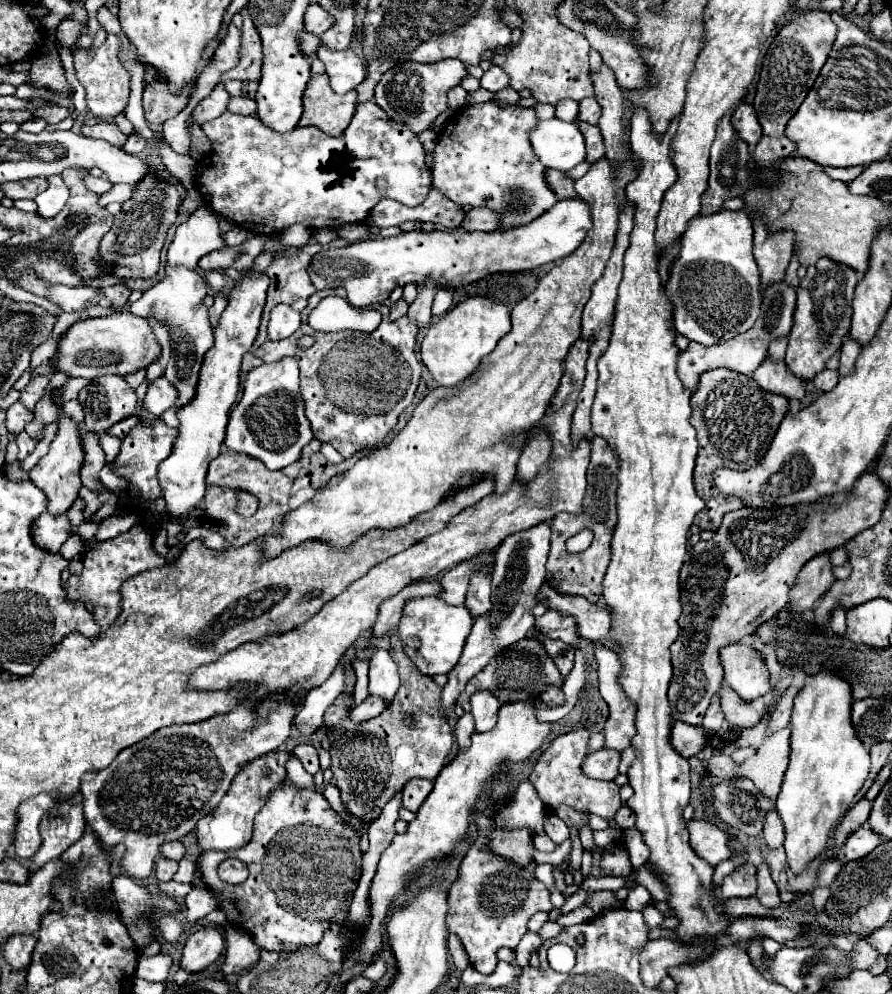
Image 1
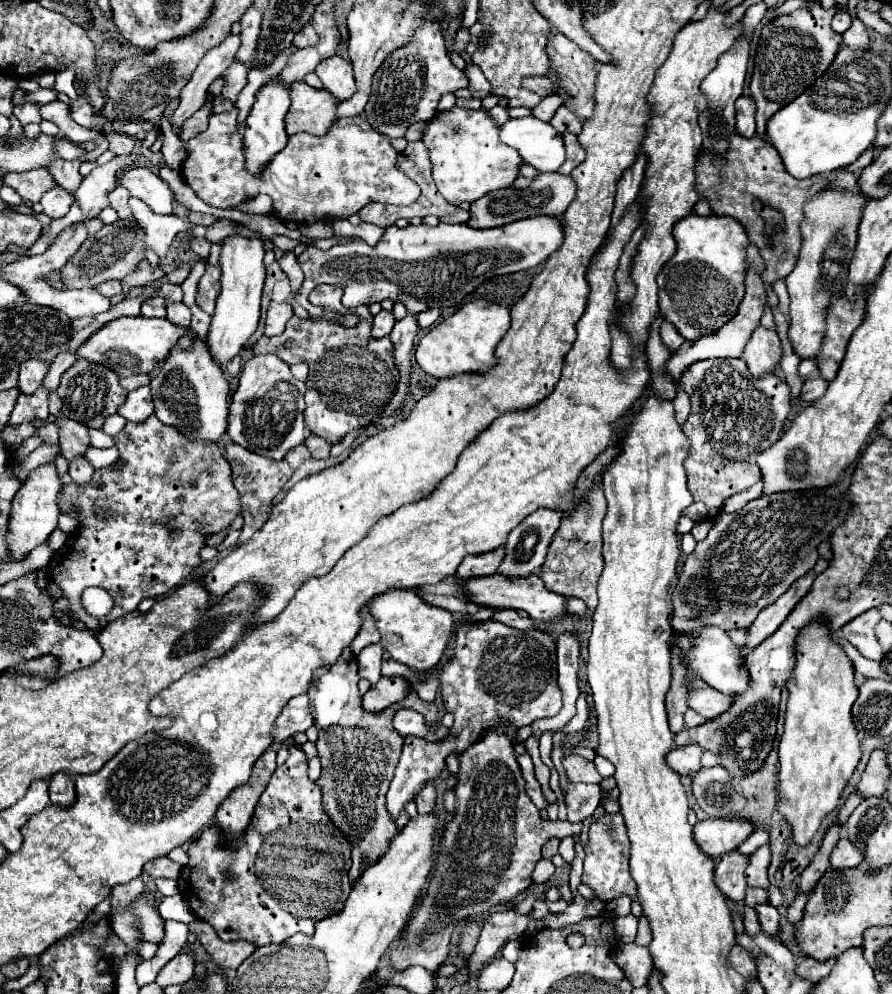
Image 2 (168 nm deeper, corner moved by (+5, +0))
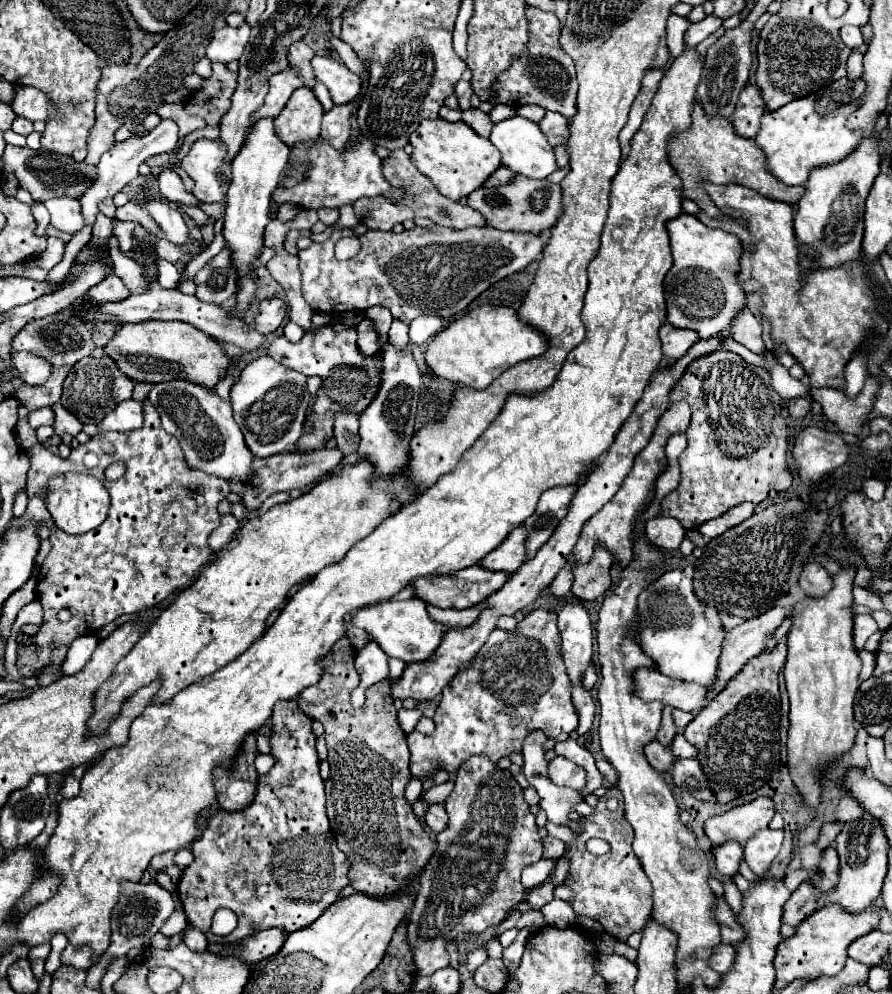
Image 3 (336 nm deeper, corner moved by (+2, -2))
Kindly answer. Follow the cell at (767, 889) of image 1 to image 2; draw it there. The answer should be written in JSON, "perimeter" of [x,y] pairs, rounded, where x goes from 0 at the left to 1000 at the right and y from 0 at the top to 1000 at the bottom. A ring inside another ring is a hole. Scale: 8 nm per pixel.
{"perimeter":[[[862,850],[851,852],[840,862],[840,872],[835,876],[835,882],[837,882],[837,888],[842,892],[855,892],[855,894],[862,892],[862,884],[860,884],[862,868],[864,868],[864,854],[862,854]]]}

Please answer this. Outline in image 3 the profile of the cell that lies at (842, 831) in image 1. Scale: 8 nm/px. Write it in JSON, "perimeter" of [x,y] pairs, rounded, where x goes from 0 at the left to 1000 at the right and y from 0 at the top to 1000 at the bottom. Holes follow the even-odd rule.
{"perimeter":[[[901,886],[881,906],[879,910],[879,921],[877,927],[881,927],[883,931],[892,933],[899,925],[904,925],[910,916],[917,914],[917,904],[919,904],[922,896],[917,896],[908,886]]]}

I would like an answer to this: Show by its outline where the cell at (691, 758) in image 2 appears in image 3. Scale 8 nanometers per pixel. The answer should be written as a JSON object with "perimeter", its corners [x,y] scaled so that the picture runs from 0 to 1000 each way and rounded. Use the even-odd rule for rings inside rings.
{"perimeter":[[[731,745],[724,749],[724,764],[735,776],[749,778],[758,766],[758,760],[751,752],[742,752],[738,745]]]}

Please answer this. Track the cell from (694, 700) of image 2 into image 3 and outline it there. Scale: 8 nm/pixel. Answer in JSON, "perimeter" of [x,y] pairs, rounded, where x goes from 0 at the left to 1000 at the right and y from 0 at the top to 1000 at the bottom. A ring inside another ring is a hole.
{"perimeter":[[[715,673],[711,677],[713,699],[722,705],[742,705],[758,713],[783,719],[794,709],[794,693],[762,683],[751,683],[733,673]]]}

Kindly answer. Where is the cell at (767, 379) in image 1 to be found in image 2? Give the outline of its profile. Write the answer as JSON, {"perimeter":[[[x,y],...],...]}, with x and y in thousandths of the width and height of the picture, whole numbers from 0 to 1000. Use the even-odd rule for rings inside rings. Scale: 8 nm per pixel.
{"perimeter":[[[851,327],[842,337],[842,341],[837,343],[831,361],[840,367],[840,373],[846,379],[855,375],[867,375],[876,361],[876,345],[871,333]]]}

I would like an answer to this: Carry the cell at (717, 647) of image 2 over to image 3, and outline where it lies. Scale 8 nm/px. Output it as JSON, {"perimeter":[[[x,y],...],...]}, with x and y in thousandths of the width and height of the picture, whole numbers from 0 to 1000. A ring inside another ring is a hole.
{"perimeter":[[[747,574],[715,601],[717,639],[715,645],[722,657],[738,669],[738,675],[783,689],[796,691],[805,677],[805,661],[809,657],[809,643],[814,639],[805,615],[789,611],[778,595],[776,582],[767,580],[765,574]]]}

